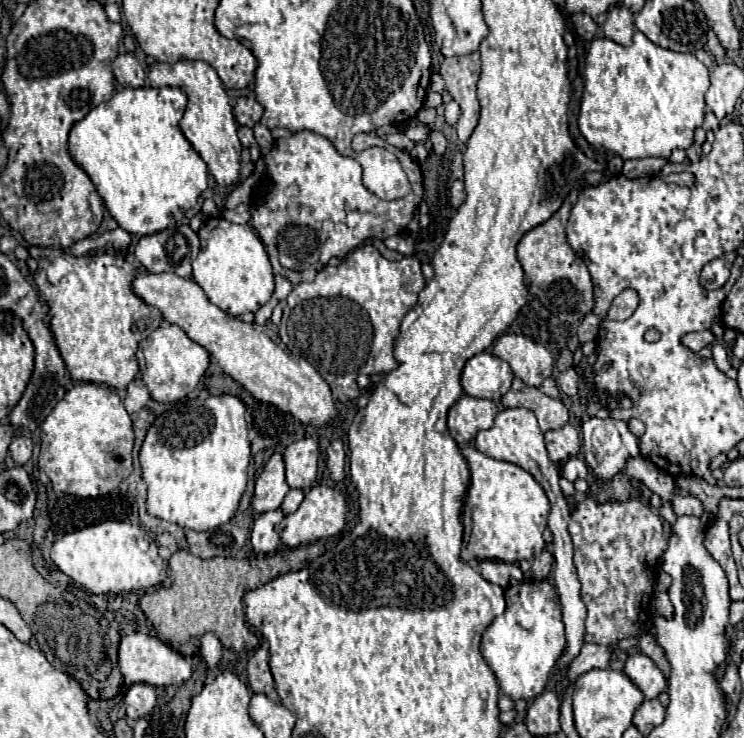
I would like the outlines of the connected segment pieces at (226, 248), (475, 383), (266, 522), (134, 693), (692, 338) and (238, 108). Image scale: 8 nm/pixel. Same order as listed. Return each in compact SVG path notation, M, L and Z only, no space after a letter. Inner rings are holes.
M223 217L209 219L209 233L199 233L201 251L193 261L193 281L205 291L207 299L229 315L257 311L273 293L273 269L259 237L249 225L235 225Z
M487 351L471 357L461 373L461 385L467 395L491 401L499 401L511 389L511 381L509 363Z
M281 509L269 511L269 513L261 513L255 521L253 521L253 529L251 529L251 545L257 553L271 553L279 547L281 539L281 521L283 521L285 513Z
M135 683L125 693L123 703L129 719L141 719L155 707L155 689L145 683Z
M699 331L699 333L687 333L685 337L683 337L683 345L687 347L687 349L691 349L691 351L701 351L705 345L709 345L709 343L713 343L715 341L715 337L713 337L713 333L711 331Z
M241 97L237 101L233 113L235 113L235 119L239 121L239 125L253 127L255 123L259 123L259 119L263 115L263 105L253 97Z

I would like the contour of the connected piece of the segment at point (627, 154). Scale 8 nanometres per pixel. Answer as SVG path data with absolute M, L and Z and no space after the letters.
M635 31L633 45L623 47L607 37L591 41L583 73L585 89L579 113L579 131L593 147L605 147L621 159L669 157L673 149L687 149L693 143L695 127L701 127L705 115L705 91L709 89L707 67L691 53L675 53L651 43L641 31Z

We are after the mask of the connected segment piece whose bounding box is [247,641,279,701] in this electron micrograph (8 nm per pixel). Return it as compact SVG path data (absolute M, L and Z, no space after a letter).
M265 641L255 651L255 655L249 659L247 675L249 675L249 687L253 689L253 693L265 693L271 701L279 701L275 683L269 671L269 645Z

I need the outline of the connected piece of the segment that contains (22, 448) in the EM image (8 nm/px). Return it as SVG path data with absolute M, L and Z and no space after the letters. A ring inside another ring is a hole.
M25 435L13 437L13 441L9 445L9 453L17 465L25 465L31 457L31 451L33 451L33 441L29 437L25 437Z

